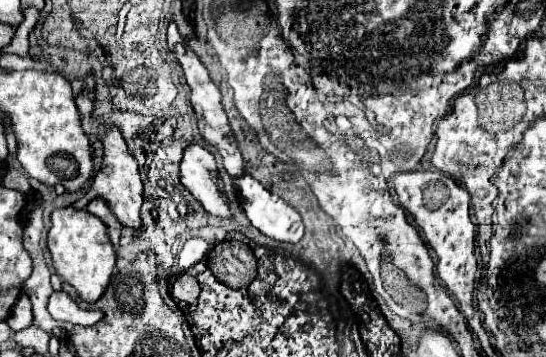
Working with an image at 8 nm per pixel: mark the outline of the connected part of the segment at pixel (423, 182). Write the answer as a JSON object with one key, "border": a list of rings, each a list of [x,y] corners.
{"border":[[[401,172],[393,180],[393,188],[399,200],[399,206],[411,212],[415,226],[423,232],[423,240],[437,254],[437,274],[445,288],[457,300],[459,310],[471,322],[475,316],[473,308],[473,290],[477,274],[477,256],[475,256],[475,224],[471,222],[471,196],[461,188],[451,176],[443,172]]]}

